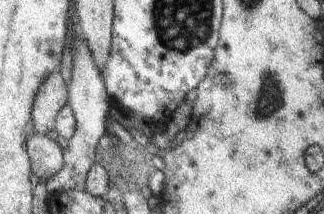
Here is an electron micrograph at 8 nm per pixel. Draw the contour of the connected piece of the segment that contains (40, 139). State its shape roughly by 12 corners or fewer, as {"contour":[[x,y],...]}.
{"contour":[[46,135],[27,137],[31,173],[51,179],[63,169],[63,146]]}

